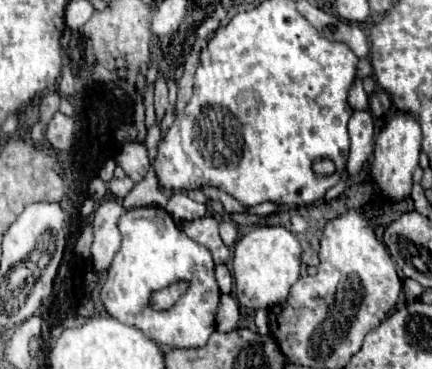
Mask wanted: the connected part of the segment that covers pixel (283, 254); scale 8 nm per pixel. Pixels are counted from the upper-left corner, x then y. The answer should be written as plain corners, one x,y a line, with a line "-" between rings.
262,226
244,234
234,246
234,276
238,302
246,308
270,308
286,300
290,288
300,278
300,242
284,226

